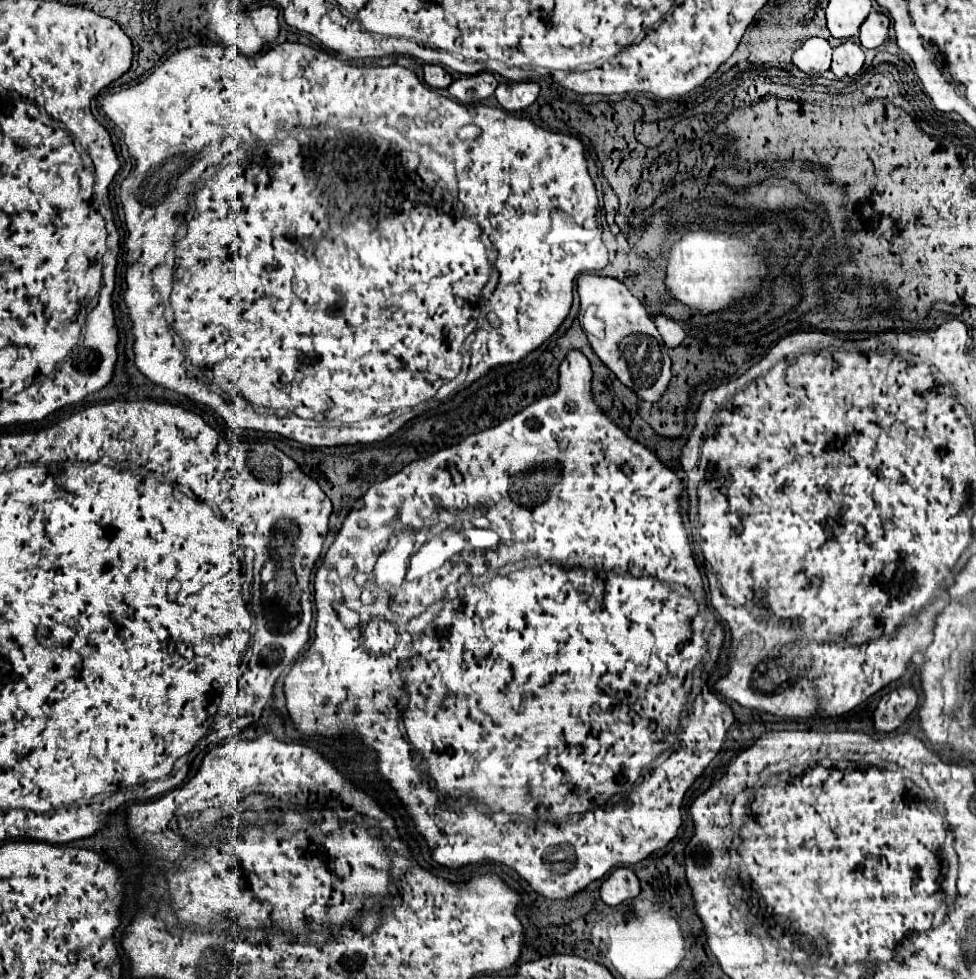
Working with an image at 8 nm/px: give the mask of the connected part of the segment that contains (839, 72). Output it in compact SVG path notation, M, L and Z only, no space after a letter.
M844 40L840 46L834 48L834 58L832 58L832 72L836 74L838 80L848 80L854 78L864 64L864 52L862 46L854 40Z

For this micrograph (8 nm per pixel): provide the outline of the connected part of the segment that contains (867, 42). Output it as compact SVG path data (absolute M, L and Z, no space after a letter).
M870 12L868 18L860 26L860 36L858 36L860 44L864 48L870 48L870 50L882 46L882 42L888 36L888 26L890 26L890 20L886 14Z

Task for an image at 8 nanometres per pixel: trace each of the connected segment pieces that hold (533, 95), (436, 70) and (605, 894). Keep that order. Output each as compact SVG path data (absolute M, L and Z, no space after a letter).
M502 82L496 88L496 100L504 110L522 110L530 106L540 94L536 82Z
M424 64L424 82L430 88L448 88L452 82L452 76L448 74L446 68L434 66L434 64Z
M616 868L600 886L600 898L608 906L618 906L624 900L630 900L640 894L640 882L634 870Z

